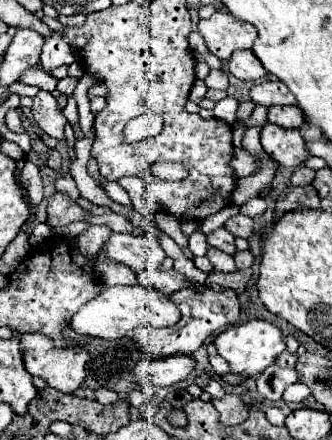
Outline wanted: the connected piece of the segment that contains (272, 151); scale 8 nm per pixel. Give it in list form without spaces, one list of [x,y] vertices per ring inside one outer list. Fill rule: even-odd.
[[[265,124],[261,130],[261,144],[263,150],[281,166],[297,168],[311,156],[299,130],[287,130],[281,126]]]

